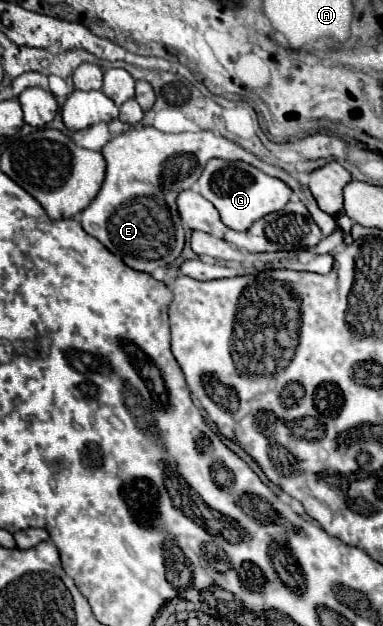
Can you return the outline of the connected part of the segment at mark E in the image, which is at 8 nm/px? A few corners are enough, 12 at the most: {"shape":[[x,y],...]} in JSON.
{"shape":[[209,130],[113,136],[105,180],[79,214],[129,268],[183,250],[175,200],[211,158],[277,176],[323,236],[337,226],[307,186]]}

